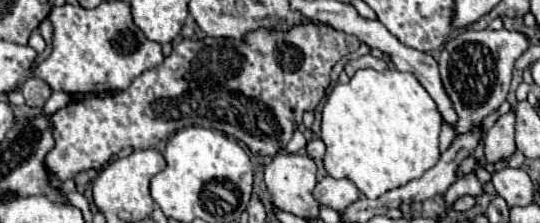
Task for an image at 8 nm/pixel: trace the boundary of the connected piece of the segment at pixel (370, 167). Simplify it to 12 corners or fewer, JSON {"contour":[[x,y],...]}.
{"contour":[[359,69],[323,107],[325,169],[375,199],[437,163],[413,73]]}

